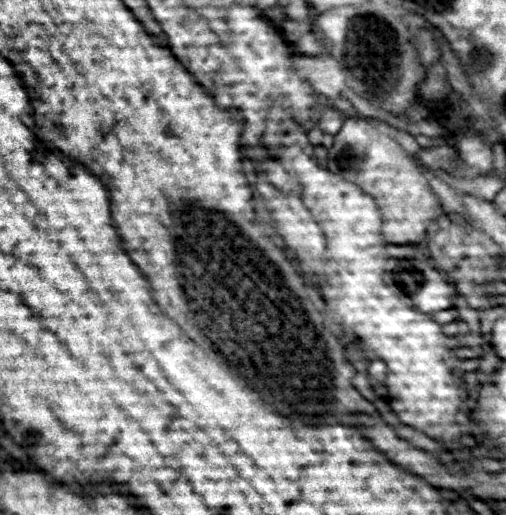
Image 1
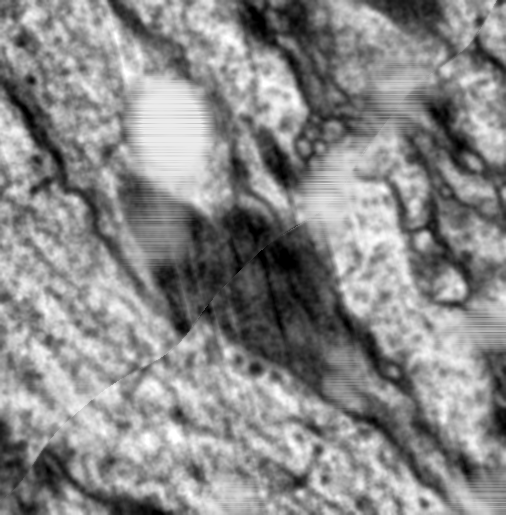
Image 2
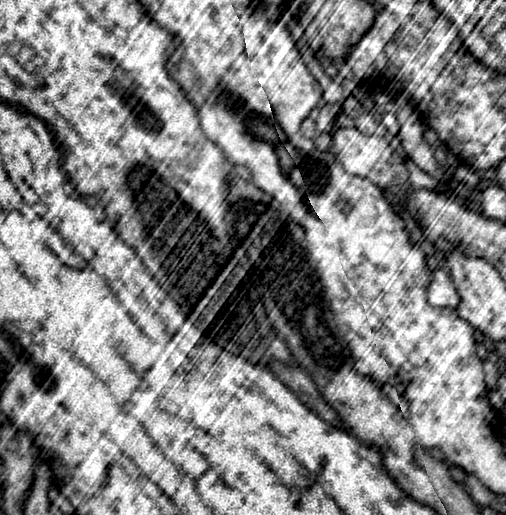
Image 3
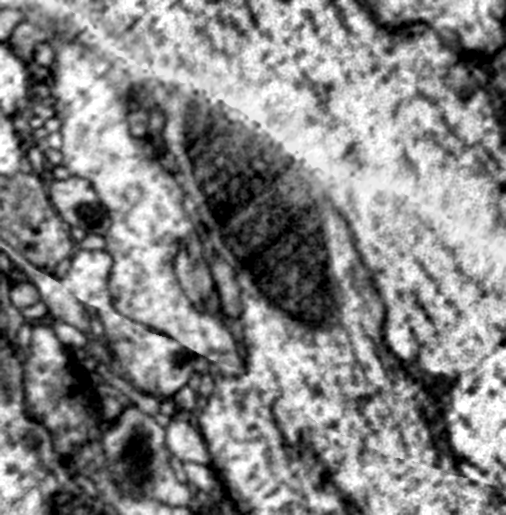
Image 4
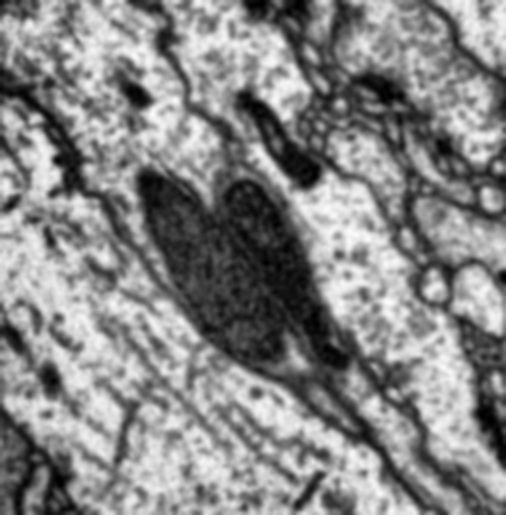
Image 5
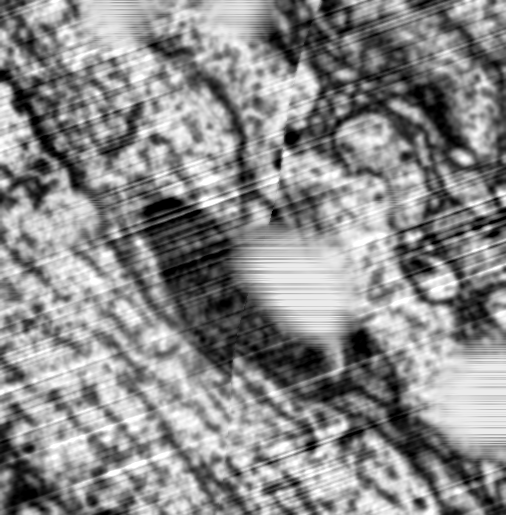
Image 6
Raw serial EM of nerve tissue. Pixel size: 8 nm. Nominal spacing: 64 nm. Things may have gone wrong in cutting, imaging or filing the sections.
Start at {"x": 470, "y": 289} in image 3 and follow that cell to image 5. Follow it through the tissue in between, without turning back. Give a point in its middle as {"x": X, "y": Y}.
{"x": 477, "y": 299}

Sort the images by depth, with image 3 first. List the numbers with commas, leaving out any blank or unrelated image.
3, 5, 2, 6, 4, 1

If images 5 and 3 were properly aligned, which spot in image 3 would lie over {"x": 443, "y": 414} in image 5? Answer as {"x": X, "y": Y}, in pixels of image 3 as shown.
{"x": 449, "y": 414}

